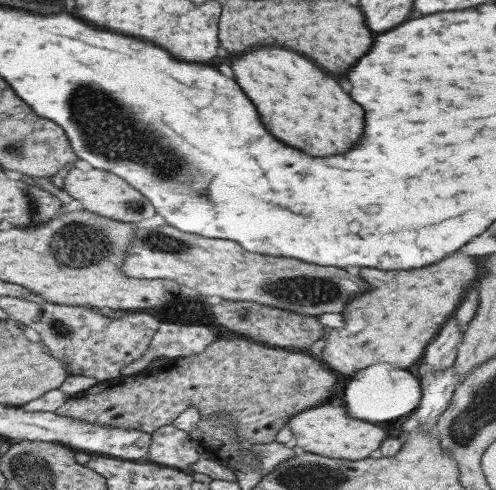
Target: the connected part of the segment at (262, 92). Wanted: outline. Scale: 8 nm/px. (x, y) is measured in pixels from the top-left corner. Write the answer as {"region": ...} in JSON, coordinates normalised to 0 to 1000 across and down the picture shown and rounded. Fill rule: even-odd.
{"region":[[[524,98],[476,118],[468,127],[468,143],[484,180],[496,188],[496,196],[504,196],[508,212],[520,220],[536,265],[573,294],[585,294],[589,302],[613,302],[609,310],[625,318],[677,318],[702,310],[706,302],[714,302],[714,294],[722,294],[722,282],[734,269],[734,224],[685,180],[685,171],[673,159],[657,155],[613,114],[565,98]]]}

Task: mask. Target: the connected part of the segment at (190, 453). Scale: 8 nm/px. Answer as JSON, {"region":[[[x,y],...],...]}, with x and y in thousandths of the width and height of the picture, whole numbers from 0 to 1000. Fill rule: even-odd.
{"region":[[[347,865],[327,869],[306,884],[296,937],[306,945],[385,961],[389,947],[407,933],[381,882]]]}

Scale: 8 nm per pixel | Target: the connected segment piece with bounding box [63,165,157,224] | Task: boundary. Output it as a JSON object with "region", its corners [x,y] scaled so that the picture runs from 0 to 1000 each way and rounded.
{"region":[[[167,337],[145,341],[129,365],[127,386],[145,406],[165,412],[173,431],[242,455],[276,457],[284,449],[317,437],[304,412],[280,388],[226,351],[185,345]]]}

